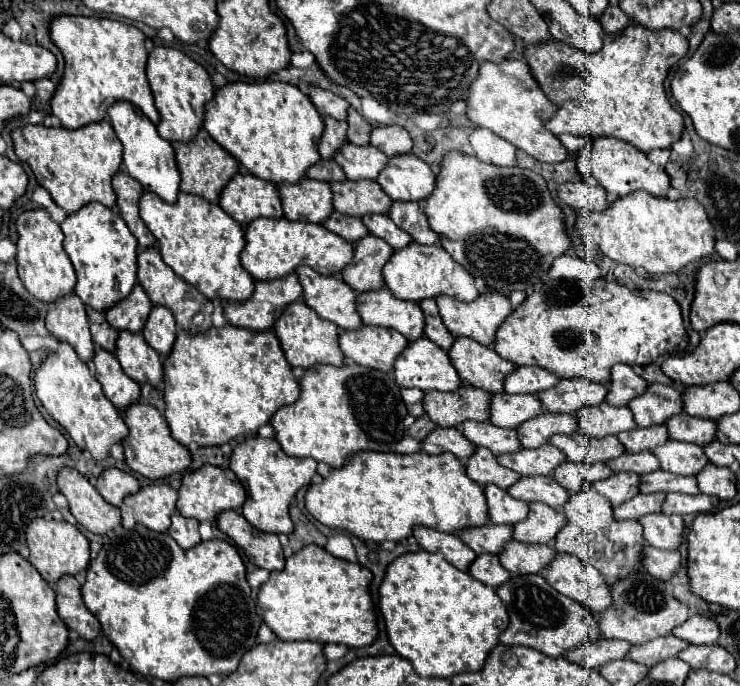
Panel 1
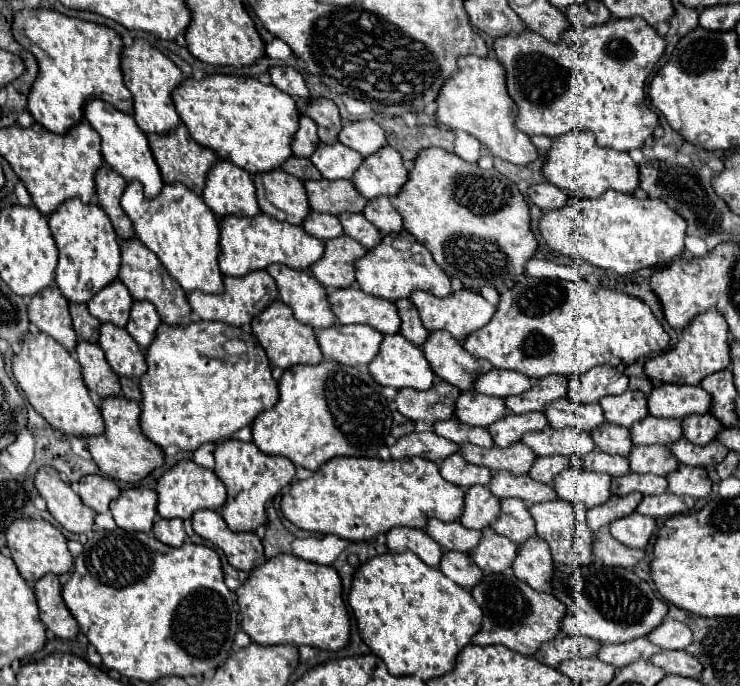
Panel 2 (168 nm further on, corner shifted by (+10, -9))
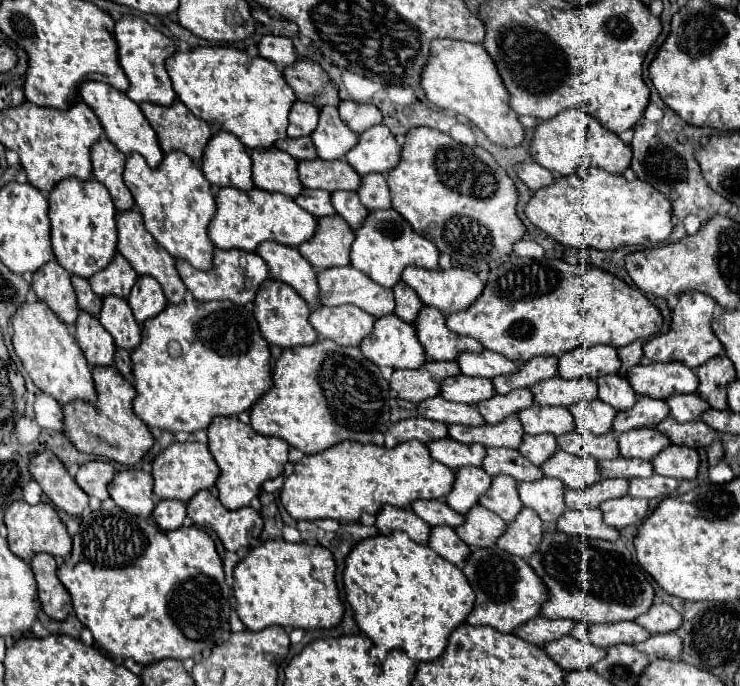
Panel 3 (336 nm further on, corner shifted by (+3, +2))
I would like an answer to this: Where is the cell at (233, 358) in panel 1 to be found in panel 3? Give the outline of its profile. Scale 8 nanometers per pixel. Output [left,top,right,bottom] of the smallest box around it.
[131,300,273,432]

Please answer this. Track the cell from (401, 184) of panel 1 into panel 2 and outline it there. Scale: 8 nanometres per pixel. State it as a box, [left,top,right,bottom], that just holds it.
[352,147,408,199]

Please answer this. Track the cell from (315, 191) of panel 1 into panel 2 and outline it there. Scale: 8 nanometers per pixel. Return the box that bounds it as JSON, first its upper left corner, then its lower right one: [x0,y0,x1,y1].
[252,169,310,225]

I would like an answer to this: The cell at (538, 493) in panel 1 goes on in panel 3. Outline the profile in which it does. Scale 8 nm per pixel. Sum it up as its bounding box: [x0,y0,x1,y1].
[483,448,545,482]

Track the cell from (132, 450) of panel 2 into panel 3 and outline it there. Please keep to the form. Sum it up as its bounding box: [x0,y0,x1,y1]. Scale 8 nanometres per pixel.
[63,366,155,466]

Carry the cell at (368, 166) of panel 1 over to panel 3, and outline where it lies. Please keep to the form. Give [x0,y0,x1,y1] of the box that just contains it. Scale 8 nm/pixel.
[311,108,359,160]

